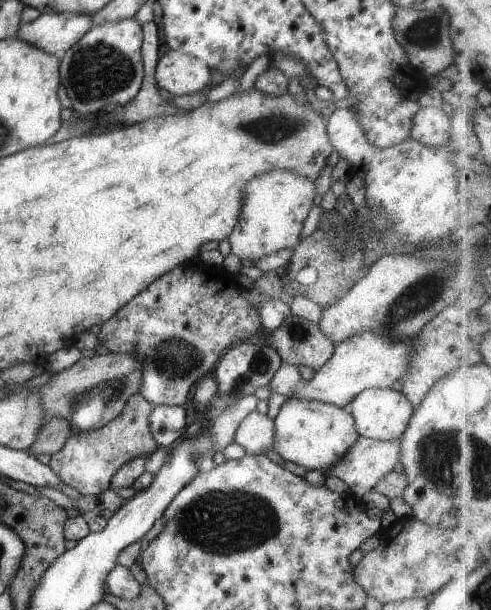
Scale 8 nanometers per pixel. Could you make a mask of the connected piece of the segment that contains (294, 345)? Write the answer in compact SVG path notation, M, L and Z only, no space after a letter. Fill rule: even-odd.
M295 315L287 316L270 335L270 346L275 349L282 362L296 367L308 366L314 371L327 362L334 349L334 344L321 332L318 324Z

